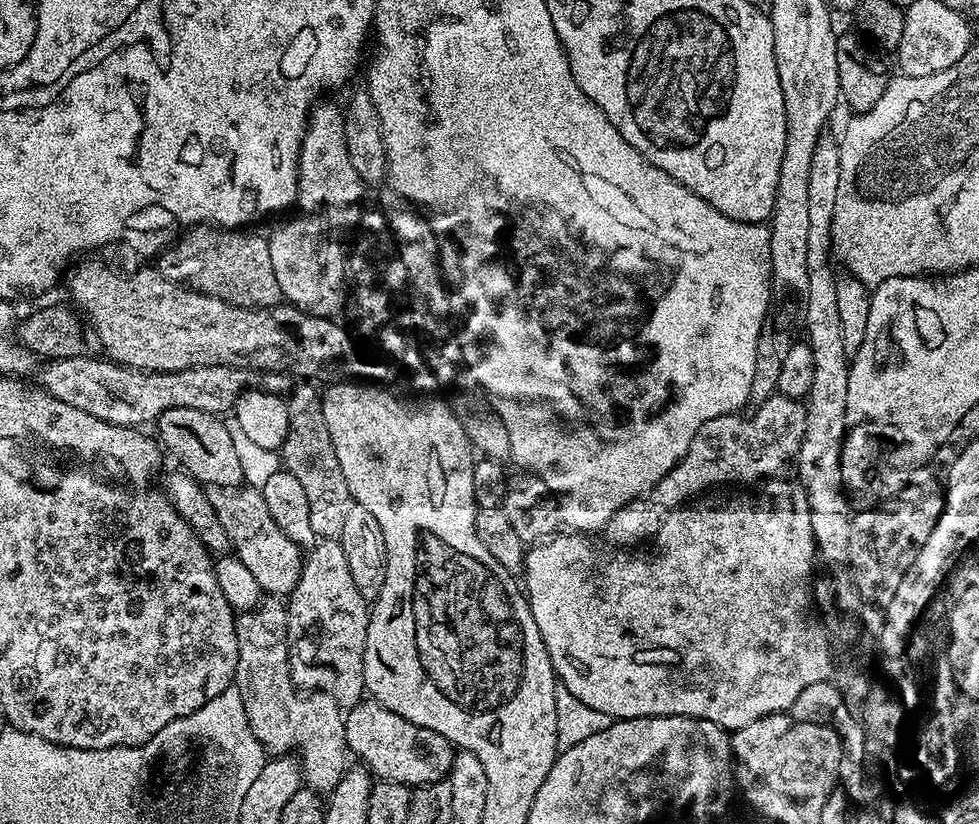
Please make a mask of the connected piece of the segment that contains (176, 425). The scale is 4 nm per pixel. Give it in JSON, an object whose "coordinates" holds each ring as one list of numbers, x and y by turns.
{"coordinates":[[170,409,154,421,155,435,168,452,177,460,179,467,201,486,208,488,239,488,244,484,242,464,234,451,234,438,230,438,230,427,219,415,204,410]]}

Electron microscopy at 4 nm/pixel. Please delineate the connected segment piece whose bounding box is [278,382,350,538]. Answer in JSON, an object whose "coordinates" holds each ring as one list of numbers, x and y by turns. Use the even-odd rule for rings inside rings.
{"coordinates":[[300,382,292,388,287,397,288,433,284,445,278,449,283,471,298,478,302,491,306,493,310,505,310,526,318,538,339,537,342,522,350,507,350,497,346,480,338,466,330,432,326,430,326,418,320,409,321,397,317,385,312,382]]}

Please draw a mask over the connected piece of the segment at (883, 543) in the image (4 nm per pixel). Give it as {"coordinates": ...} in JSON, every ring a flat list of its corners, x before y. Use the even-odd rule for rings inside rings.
{"coordinates":[[928,475,913,480,900,491,899,496,883,501,882,506,872,506,855,513,850,568,856,571,854,583,868,604,883,606,890,602,890,598,894,598,894,590,898,590,902,574,914,566,918,550,926,546,926,538,930,538,942,514,945,485]]}

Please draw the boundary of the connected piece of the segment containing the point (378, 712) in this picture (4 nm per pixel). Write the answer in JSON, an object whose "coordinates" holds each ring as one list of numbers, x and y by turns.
{"coordinates":[[365,698,350,709,347,709,344,718,344,729,346,730,346,746,353,757,357,756,359,763,372,773,376,780,389,780,409,786,422,784,433,784,439,780,448,778,448,771,452,769,452,763,456,757,454,745,451,740,442,738,434,730,426,730,398,714,394,710,384,708,371,698]]}

